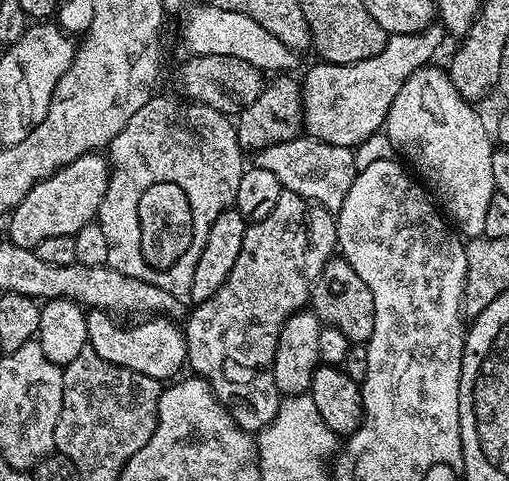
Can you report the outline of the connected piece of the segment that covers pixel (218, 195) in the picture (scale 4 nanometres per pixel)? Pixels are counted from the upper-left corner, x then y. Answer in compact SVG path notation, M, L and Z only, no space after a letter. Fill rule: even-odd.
M154 95L110 141L107 158L111 168L109 184L107 193L103 193L103 203L99 205L95 221L102 227L104 238L107 240L108 267L127 277L147 281L172 295L184 296L191 285L191 277L195 277L195 265L199 261L199 253L203 253L203 244L207 241L209 227L215 225L215 217L219 217L219 213L228 211L234 206L235 193L239 193L239 177L247 166L246 156L237 140L234 120L202 103L181 99L177 101ZM156 183L180 183L183 193L187 193L187 201L193 210L193 236L191 245L187 245L187 253L183 253L175 265L160 269L151 267L143 257L139 229L139 197L143 197L143 193L147 193L147 189L151 189L151 185Z

